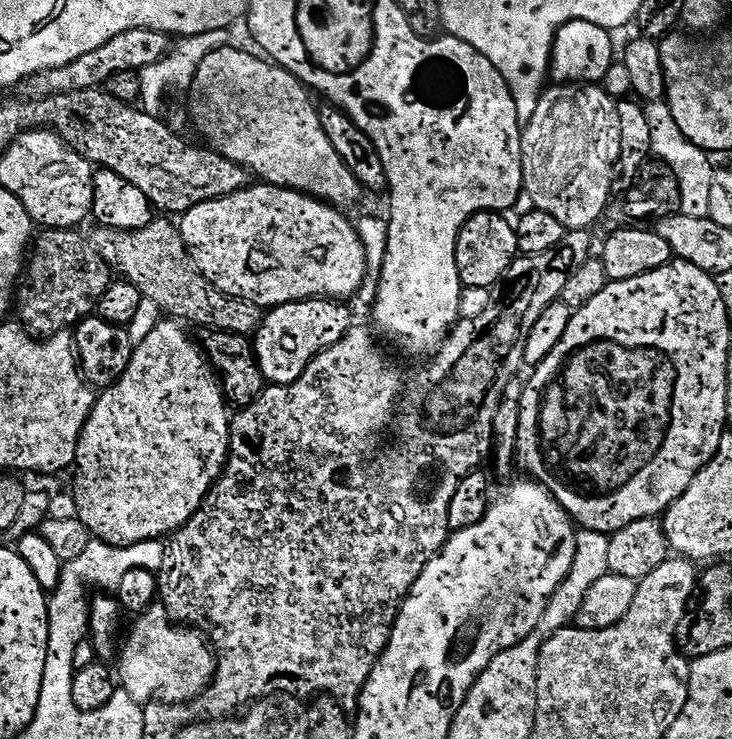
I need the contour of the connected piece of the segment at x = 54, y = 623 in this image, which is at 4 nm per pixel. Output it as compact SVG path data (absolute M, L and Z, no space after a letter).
M93 538L90 546L86 546L80 557L67 561L62 570L62 578L58 586L48 596L48 651L71 654L89 635L89 605L88 588L101 584L101 589L115 590L122 582L127 571L136 568L150 569L158 572L164 566L163 555L166 546L163 541L148 540L146 543L131 547L118 547L113 544L103 544Z

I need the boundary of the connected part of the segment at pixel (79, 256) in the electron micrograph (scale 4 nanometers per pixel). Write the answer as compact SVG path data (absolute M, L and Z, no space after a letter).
M50 228L41 233L31 245L26 271L18 288L18 320L31 336L47 338L93 315L102 294L111 286L114 273L98 250L94 250L91 239L84 237L83 240L79 231Z

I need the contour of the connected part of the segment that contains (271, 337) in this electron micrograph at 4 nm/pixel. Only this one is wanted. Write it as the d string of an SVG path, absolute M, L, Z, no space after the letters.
M317 298L279 304L271 309L254 334L256 361L265 381L269 385L294 382L318 353L341 340L354 324L352 312L346 305L347 303L331 298Z

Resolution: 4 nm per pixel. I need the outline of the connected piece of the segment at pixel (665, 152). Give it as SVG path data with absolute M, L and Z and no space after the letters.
M664 100L647 101L644 113L650 121L650 142L652 143L652 156L660 159L665 169L678 178L680 187L680 212L690 218L709 218L710 210L710 184L714 173L713 157L702 151L682 130L678 130L678 122L674 122L674 114Z

